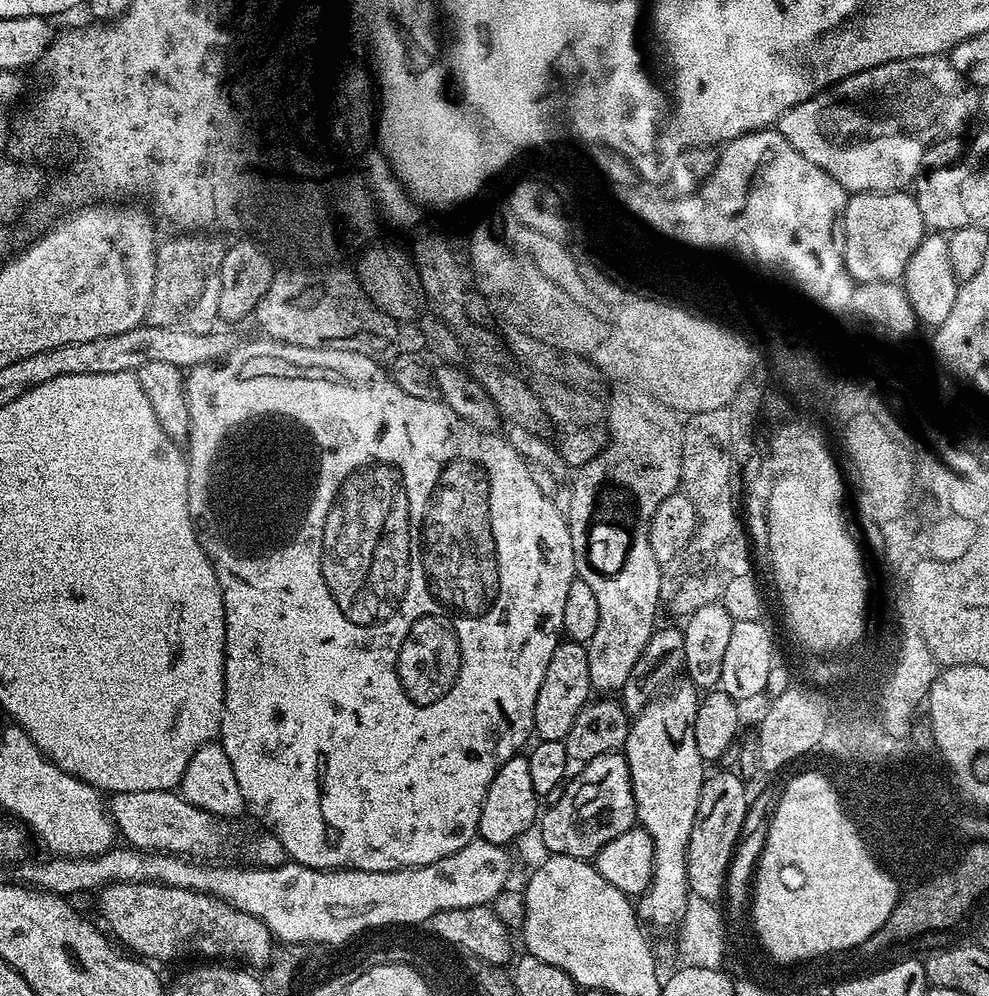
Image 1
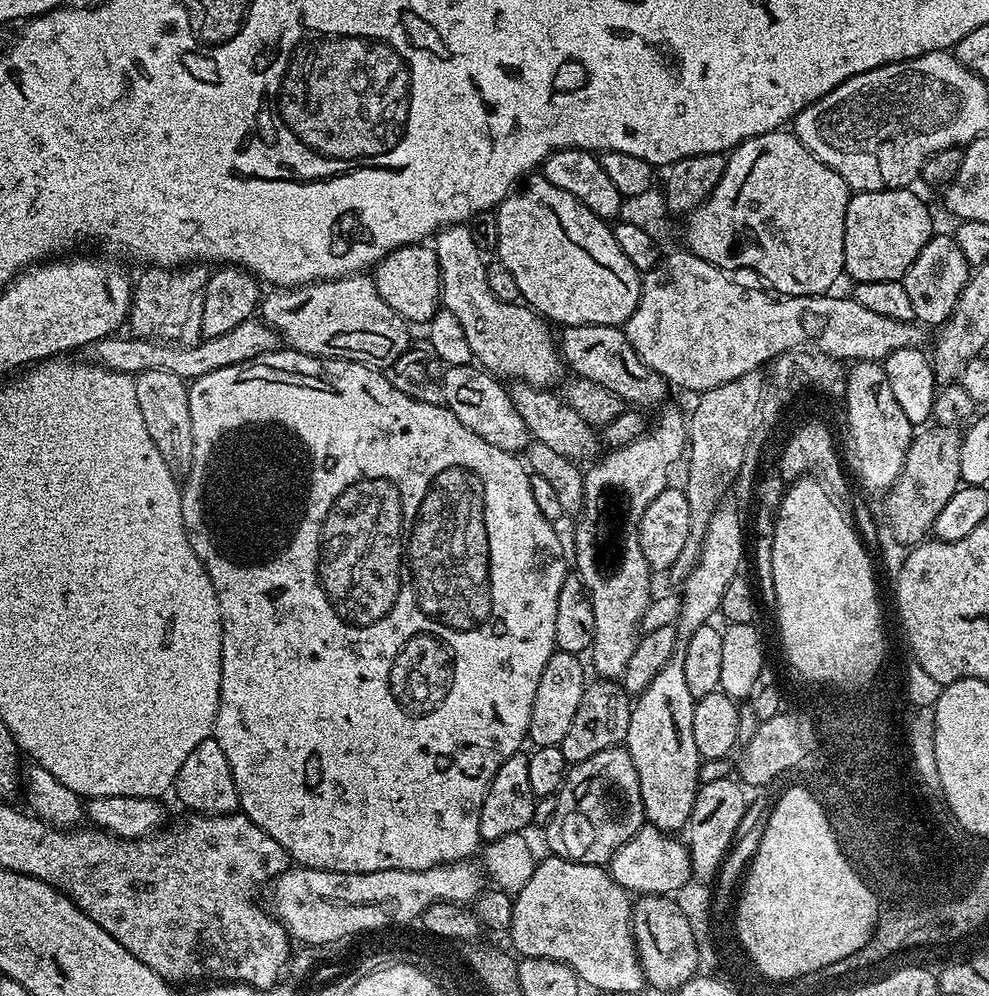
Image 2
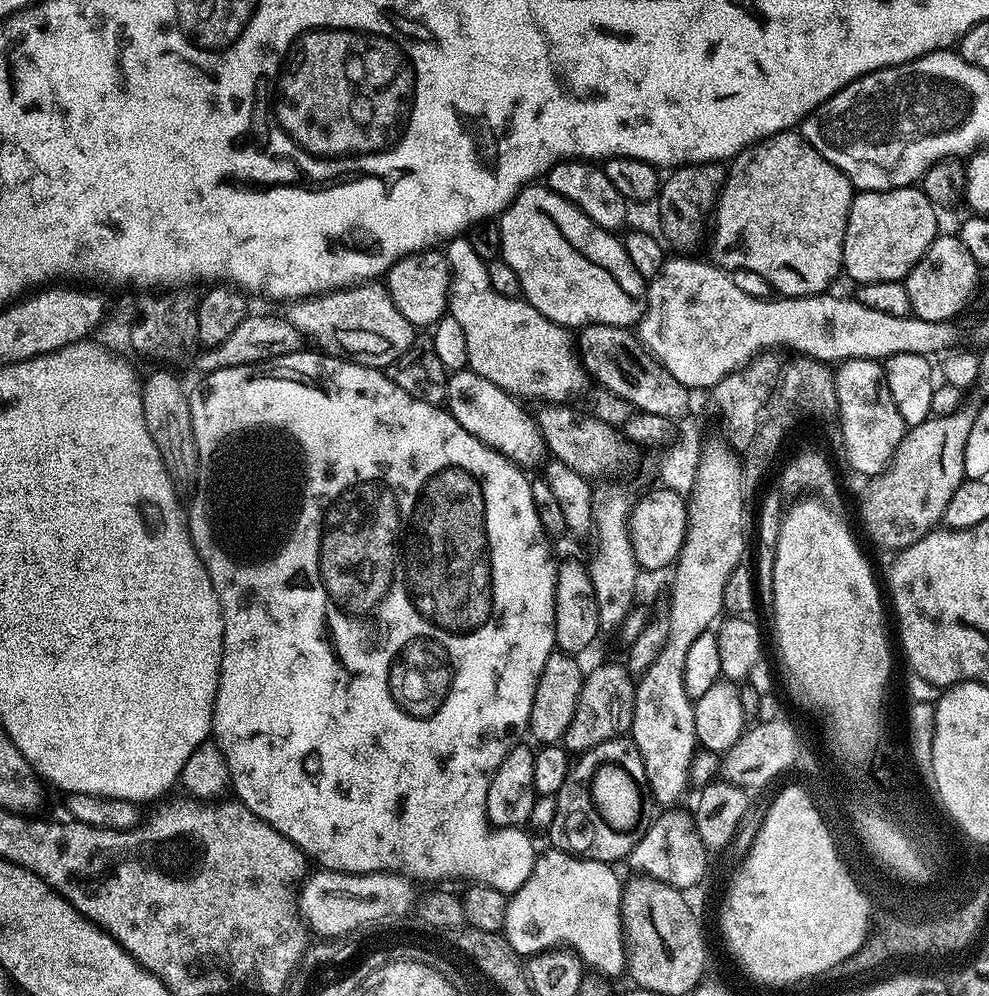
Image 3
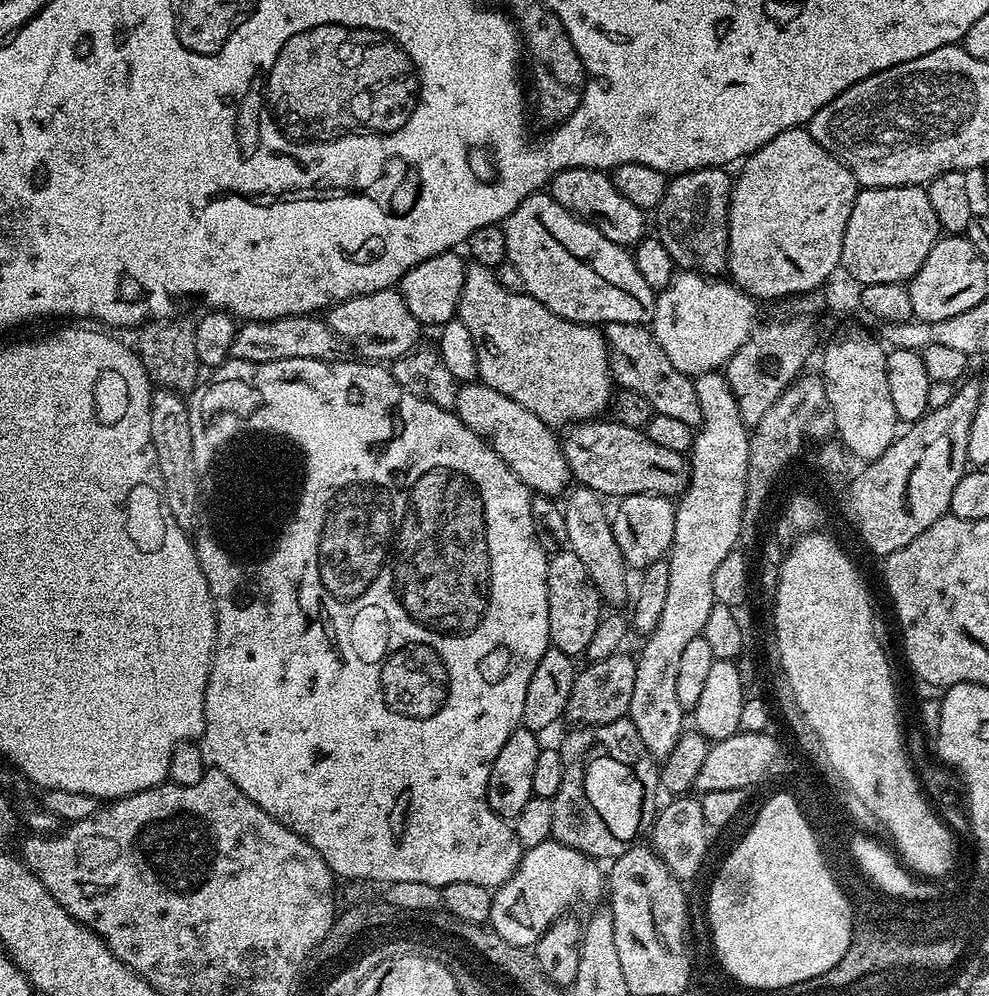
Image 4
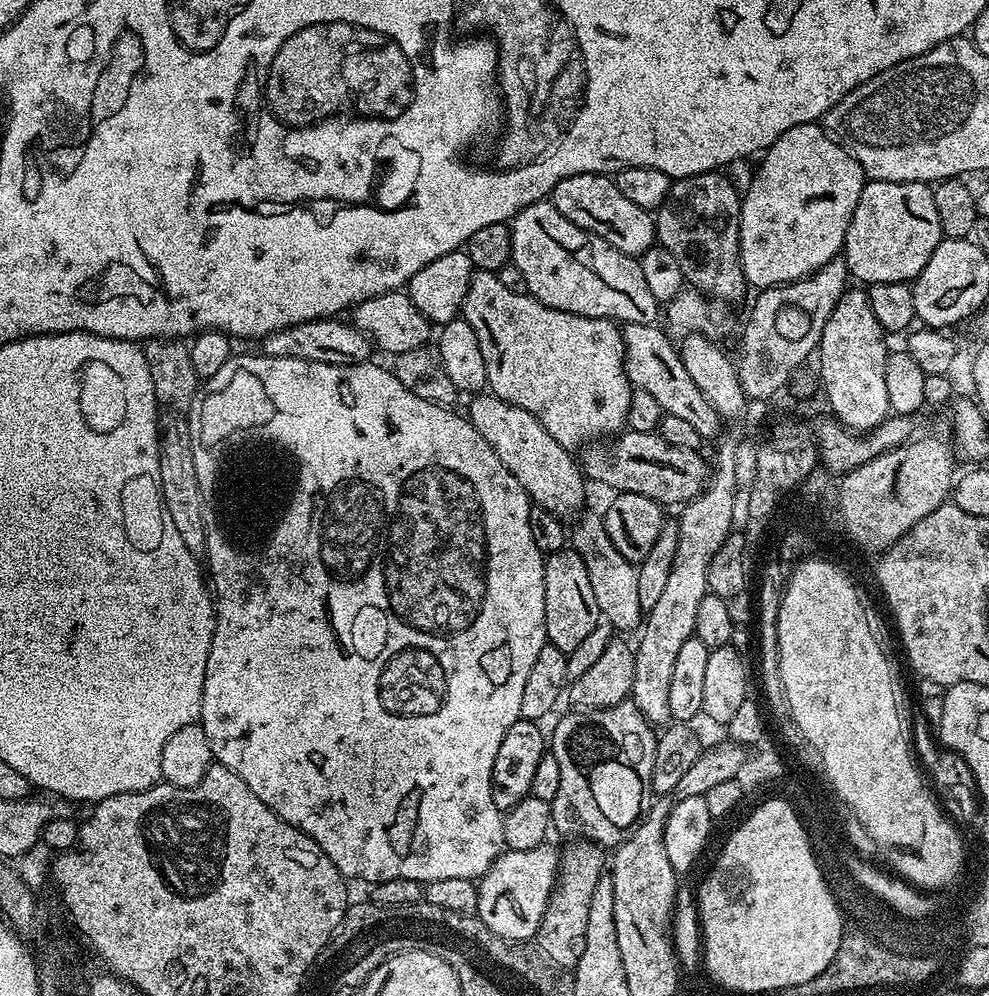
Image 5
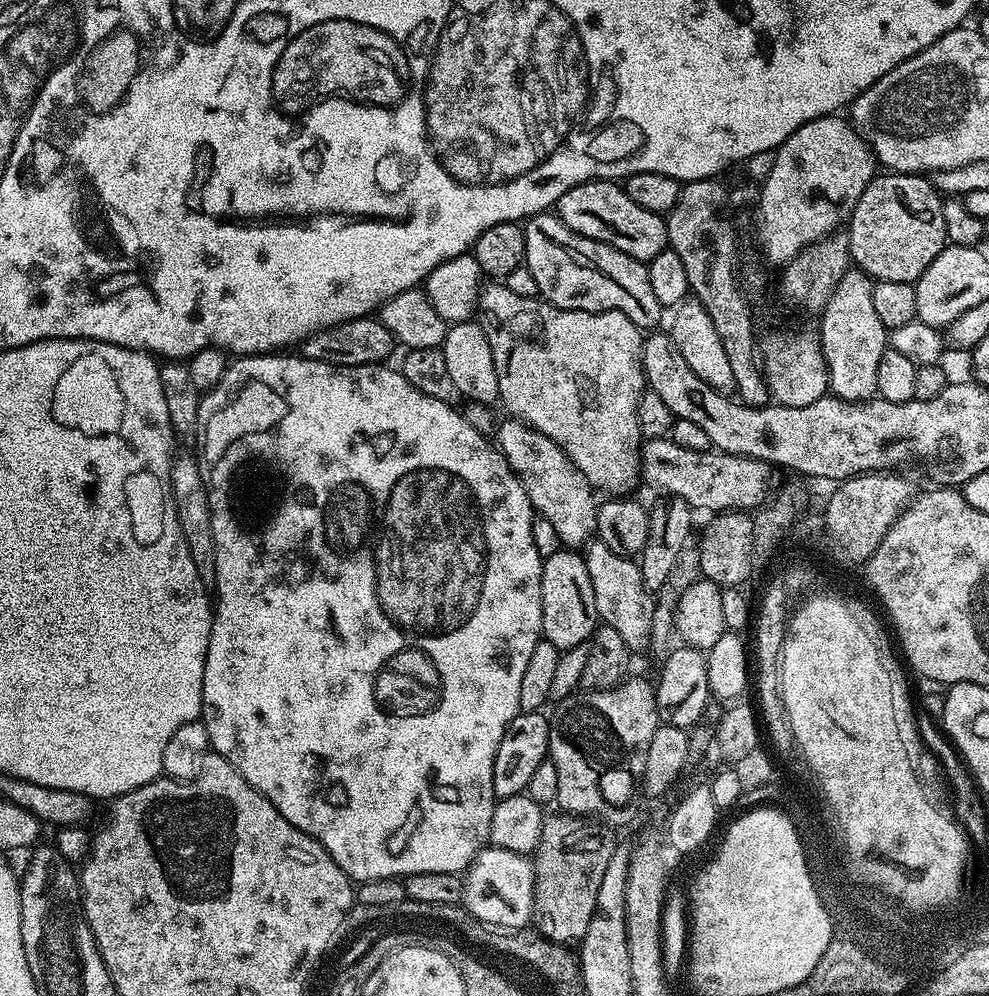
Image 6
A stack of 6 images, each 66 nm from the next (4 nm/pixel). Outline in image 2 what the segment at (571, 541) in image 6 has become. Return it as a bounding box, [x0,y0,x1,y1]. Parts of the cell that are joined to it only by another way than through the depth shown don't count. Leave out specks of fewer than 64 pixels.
[444,363,530,454]

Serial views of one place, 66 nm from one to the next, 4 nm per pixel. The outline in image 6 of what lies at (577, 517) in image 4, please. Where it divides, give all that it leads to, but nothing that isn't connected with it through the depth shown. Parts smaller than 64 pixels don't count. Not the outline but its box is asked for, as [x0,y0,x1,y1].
[583,538,656,652]

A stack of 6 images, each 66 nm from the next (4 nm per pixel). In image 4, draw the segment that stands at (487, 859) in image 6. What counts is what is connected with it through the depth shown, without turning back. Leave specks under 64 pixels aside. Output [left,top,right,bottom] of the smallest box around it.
[490,839,606,949]

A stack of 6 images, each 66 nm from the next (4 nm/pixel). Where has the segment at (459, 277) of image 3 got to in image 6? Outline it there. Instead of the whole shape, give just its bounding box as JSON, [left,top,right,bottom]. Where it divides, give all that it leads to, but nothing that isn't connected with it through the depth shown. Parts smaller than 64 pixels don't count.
[474,282,646,494]

